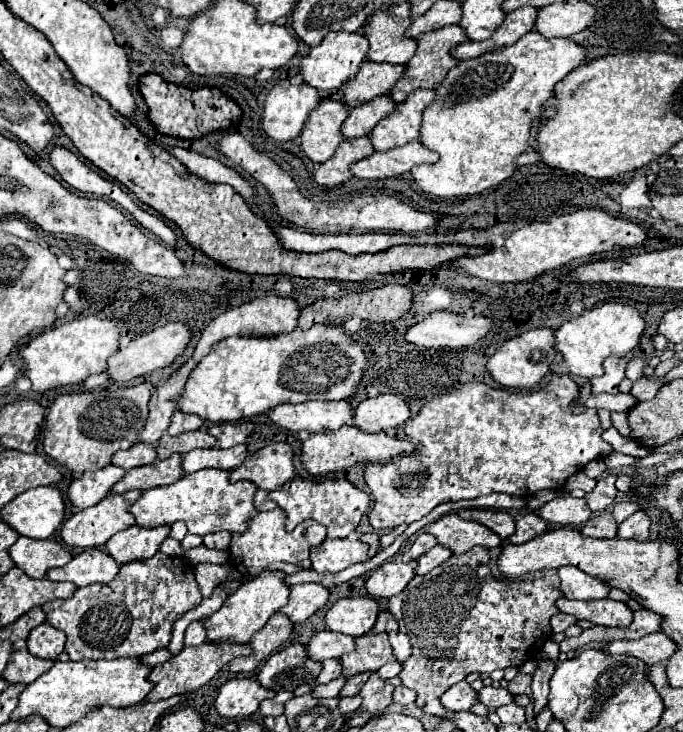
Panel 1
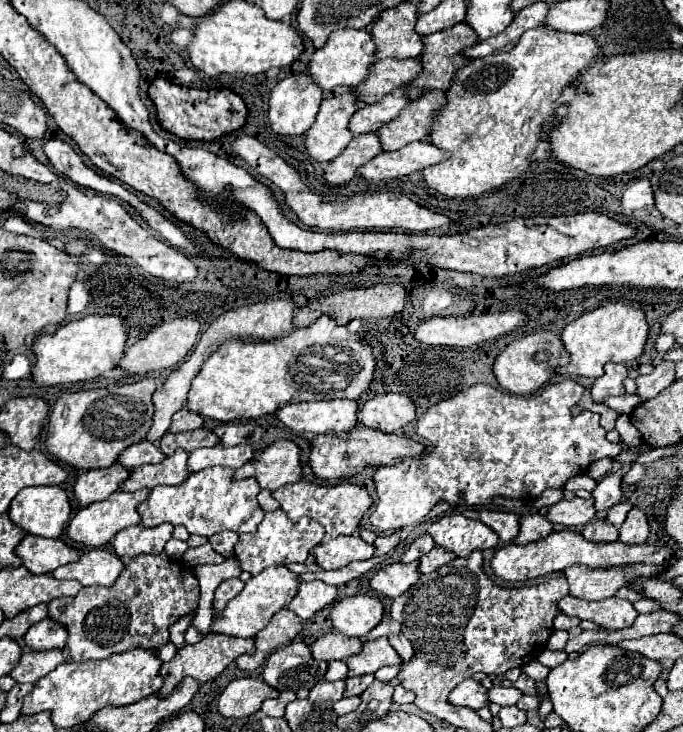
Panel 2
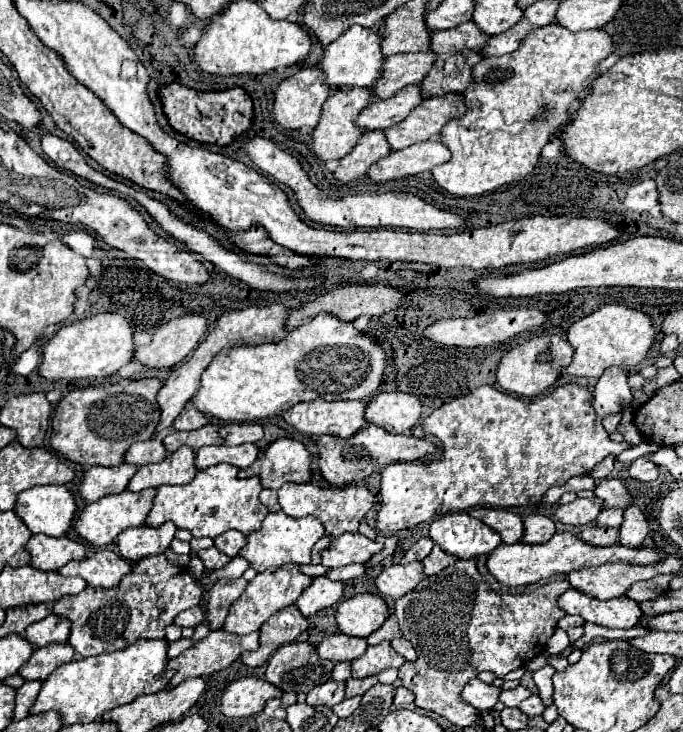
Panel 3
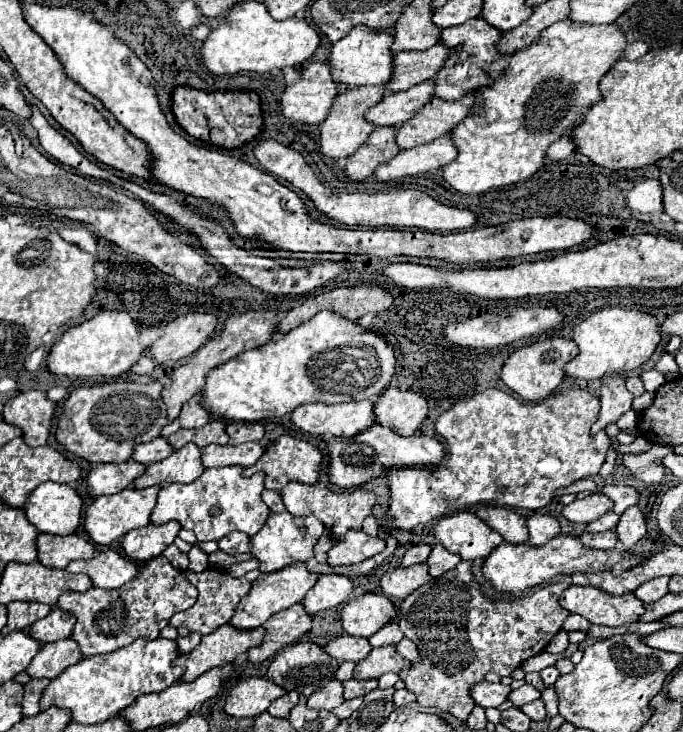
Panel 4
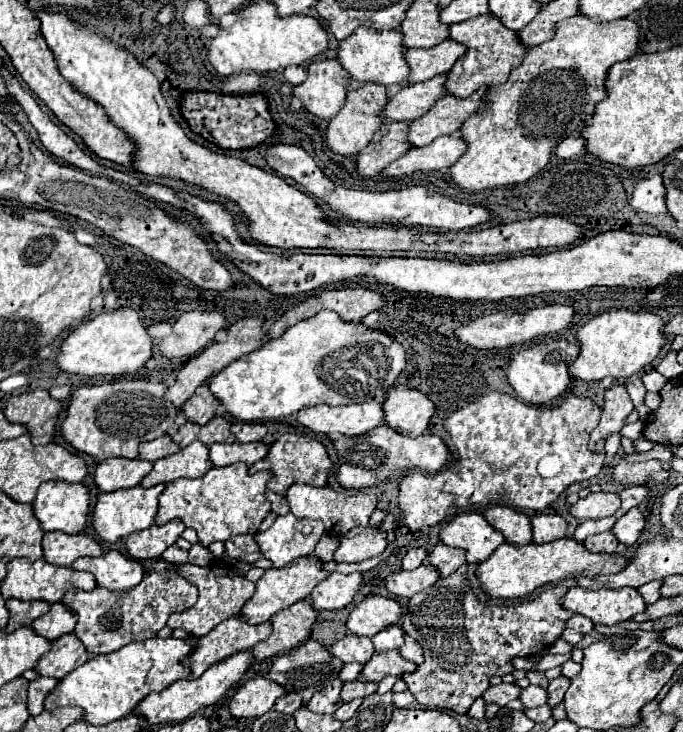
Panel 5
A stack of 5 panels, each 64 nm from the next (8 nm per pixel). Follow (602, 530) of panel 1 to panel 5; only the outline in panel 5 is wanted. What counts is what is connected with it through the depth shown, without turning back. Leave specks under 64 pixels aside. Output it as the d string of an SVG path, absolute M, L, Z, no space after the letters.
M604 532L604 534L596 534L596 536L588 536L588 540L584 540L586 550L590 552L616 552L618 548L618 540L612 532Z

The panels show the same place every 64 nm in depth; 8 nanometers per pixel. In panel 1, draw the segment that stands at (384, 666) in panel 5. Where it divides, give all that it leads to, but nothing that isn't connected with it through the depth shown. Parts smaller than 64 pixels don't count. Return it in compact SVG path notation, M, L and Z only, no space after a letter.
M364 634L356 638L356 648L348 656L340 658L342 676L350 678L356 672L376 672L388 662L394 662L394 654L388 642L388 634Z

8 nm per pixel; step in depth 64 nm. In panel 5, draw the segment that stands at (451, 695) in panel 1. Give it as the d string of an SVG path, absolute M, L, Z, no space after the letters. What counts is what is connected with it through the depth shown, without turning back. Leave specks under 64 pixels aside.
M498 684L498 686L490 686L484 690L482 700L484 704L498 704L498 706L506 706L508 702L516 700L520 694L520 688L516 684Z

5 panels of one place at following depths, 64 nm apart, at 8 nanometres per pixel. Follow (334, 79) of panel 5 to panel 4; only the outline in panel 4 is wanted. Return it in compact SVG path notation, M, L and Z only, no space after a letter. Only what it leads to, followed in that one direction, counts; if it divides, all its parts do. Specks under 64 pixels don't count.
M310 62L302 68L302 80L294 84L286 84L282 98L280 98L280 114L290 124L320 124L326 118L334 98L336 98L336 82L332 82L328 64Z

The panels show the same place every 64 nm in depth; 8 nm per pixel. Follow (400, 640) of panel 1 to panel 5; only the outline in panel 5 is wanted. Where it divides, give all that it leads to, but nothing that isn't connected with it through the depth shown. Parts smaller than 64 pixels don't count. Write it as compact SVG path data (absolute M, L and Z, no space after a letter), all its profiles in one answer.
M406 636L404 644L400 646L398 652L400 652L406 660L410 660L410 662L414 662L414 664L422 664L422 662L424 662L424 656L422 656L422 648L420 648L420 644L416 644L416 640L412 640L410 636Z

